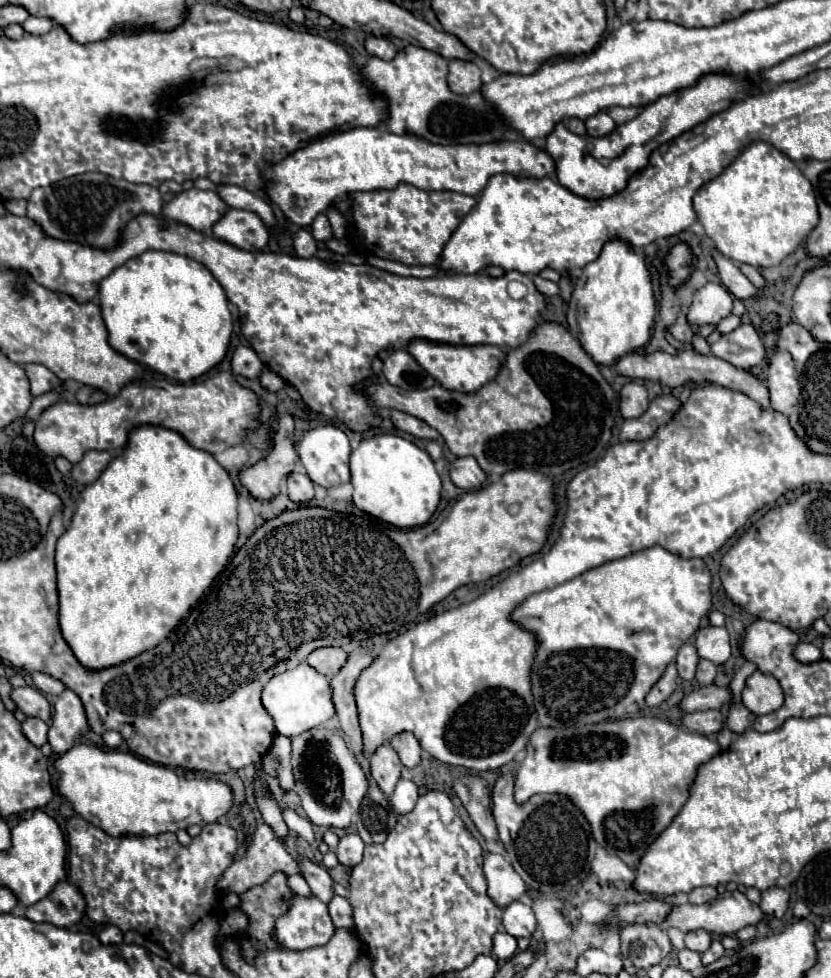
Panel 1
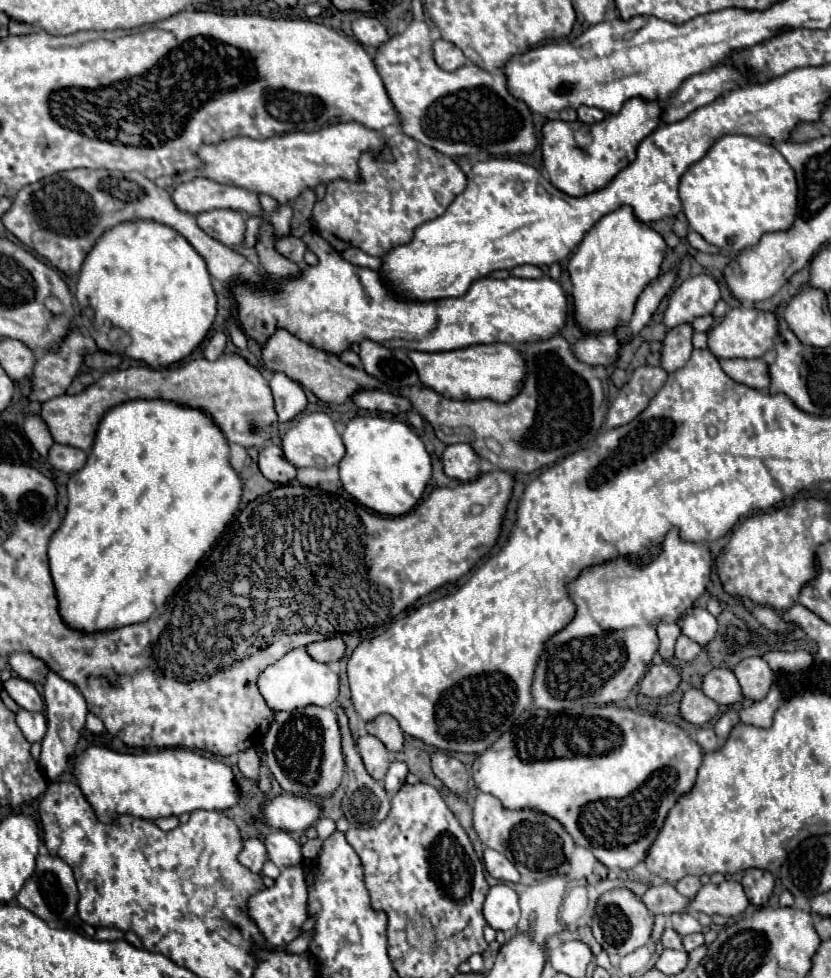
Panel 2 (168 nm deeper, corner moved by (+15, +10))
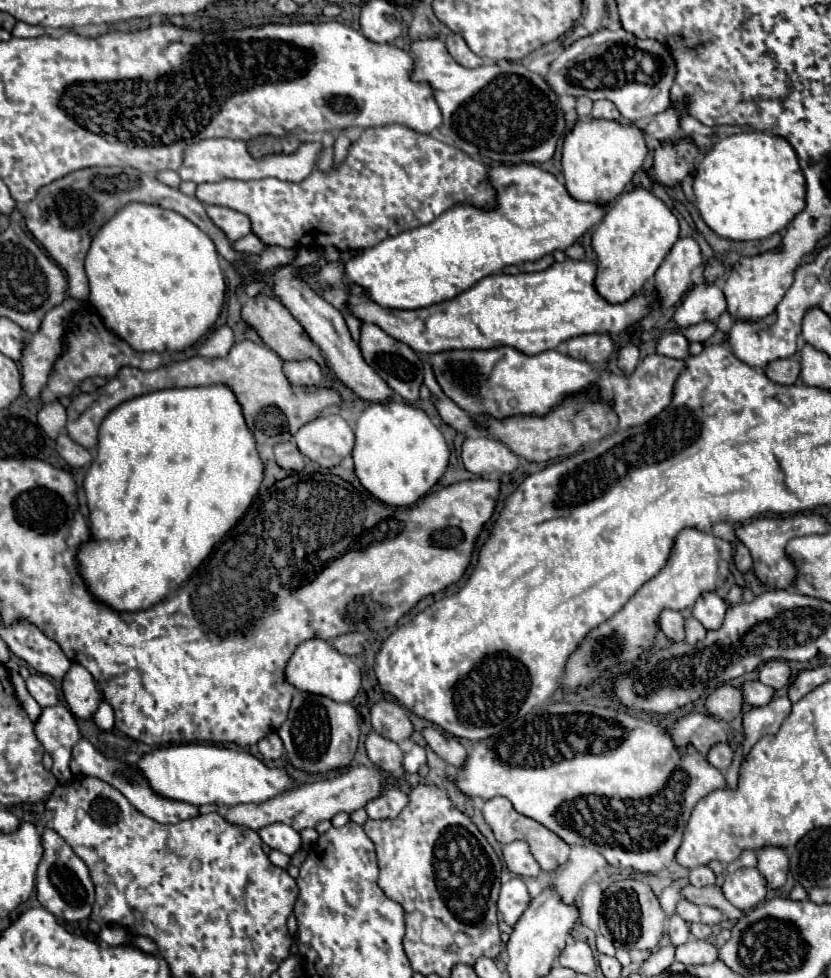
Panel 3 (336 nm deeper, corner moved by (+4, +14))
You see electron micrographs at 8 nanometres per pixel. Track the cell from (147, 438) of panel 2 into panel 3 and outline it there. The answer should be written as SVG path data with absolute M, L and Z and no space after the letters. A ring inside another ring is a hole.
M225 384L157 390L157 392L149 392L149 394L137 396L133 400L127 400L121 406L117 406L115 410L111 410L105 416L105 420L101 422L97 446L99 446L99 454L93 460L93 464L89 466L89 470L85 474L85 482L83 482L83 488L87 494L87 506L91 512L91 540L87 544L83 544L83 548L79 550L79 556L77 556L79 572L87 580L91 594L99 602L109 604L111 608L115 608L119 612L145 610L145 608L151 608L151 604L157 604L159 600L163 600L169 594L169 590L183 584L191 576L191 572L209 556L211 548L237 524L237 520L249 508L249 504L253 502L253 498L261 486L263 462L257 452L255 436L245 424L241 404L237 402L235 392Z

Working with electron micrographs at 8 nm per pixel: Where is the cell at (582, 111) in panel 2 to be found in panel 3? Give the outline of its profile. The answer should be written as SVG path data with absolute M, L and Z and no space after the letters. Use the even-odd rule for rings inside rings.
M597 100L597 102L593 104L591 116L593 116L595 120L615 120L615 122L621 122L621 120L623 120L621 114L619 114L619 110L615 108L615 104L609 102L609 100Z

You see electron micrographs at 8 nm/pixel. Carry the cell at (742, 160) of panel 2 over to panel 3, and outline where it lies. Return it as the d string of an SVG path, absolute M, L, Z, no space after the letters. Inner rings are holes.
M741 132L717 142L695 166L693 190L697 196L697 210L705 224L729 240L757 240L767 238L783 228L805 208L805 178L799 166L795 148L783 138L767 132Z

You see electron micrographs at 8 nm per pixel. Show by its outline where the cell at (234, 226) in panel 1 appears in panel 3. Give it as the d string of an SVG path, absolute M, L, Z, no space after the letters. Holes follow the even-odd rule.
M205 206L205 212L213 220L213 224L217 228L221 228L223 234L231 242L235 242L235 240L239 240L251 232L249 218L237 210L231 210L225 206Z

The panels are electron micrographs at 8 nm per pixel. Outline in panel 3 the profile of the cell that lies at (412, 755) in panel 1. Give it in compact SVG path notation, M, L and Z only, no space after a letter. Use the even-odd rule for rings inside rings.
M379 700L371 706L371 724L377 734L383 738L401 742L407 740L413 732L411 720L405 710L395 700Z

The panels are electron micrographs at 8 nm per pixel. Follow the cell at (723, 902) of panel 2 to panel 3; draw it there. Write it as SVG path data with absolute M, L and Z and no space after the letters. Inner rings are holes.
M739 868L733 874L727 874L723 882L723 894L739 910L755 908L767 896L767 882L757 868Z

